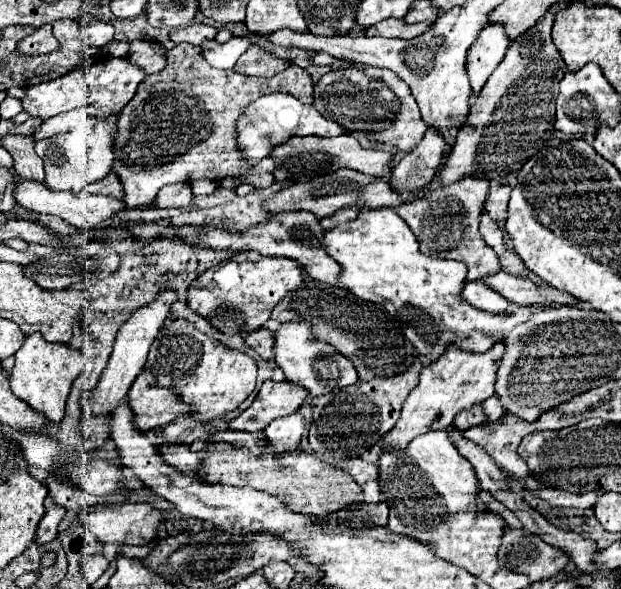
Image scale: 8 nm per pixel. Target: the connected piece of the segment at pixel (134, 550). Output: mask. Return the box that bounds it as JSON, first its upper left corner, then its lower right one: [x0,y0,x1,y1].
[117,538,160,559]

